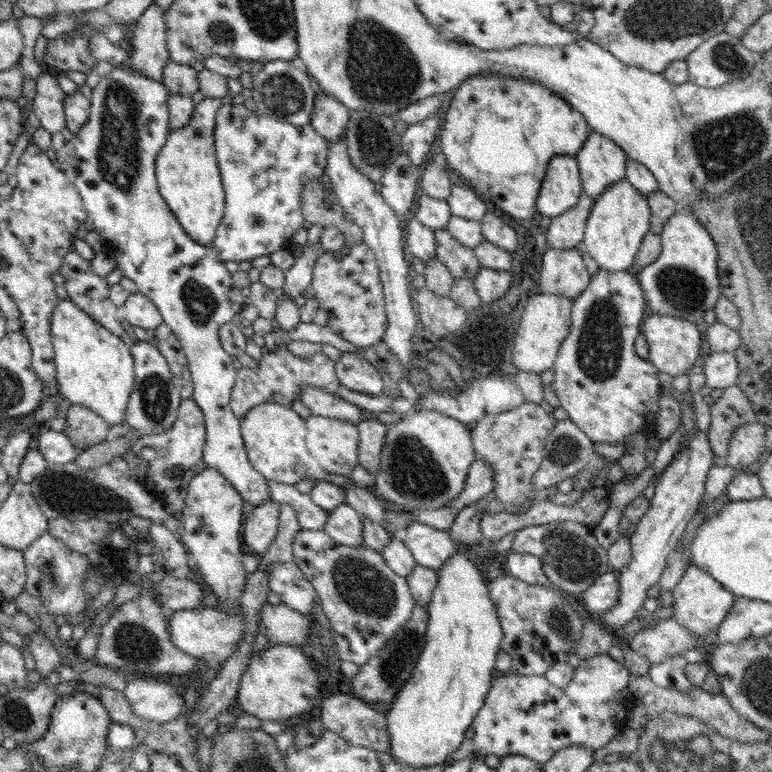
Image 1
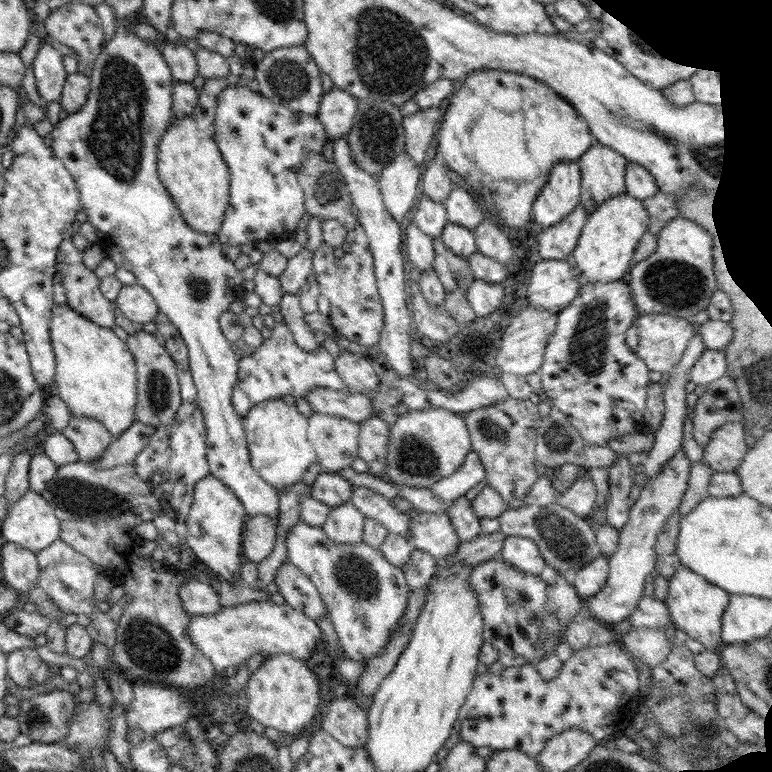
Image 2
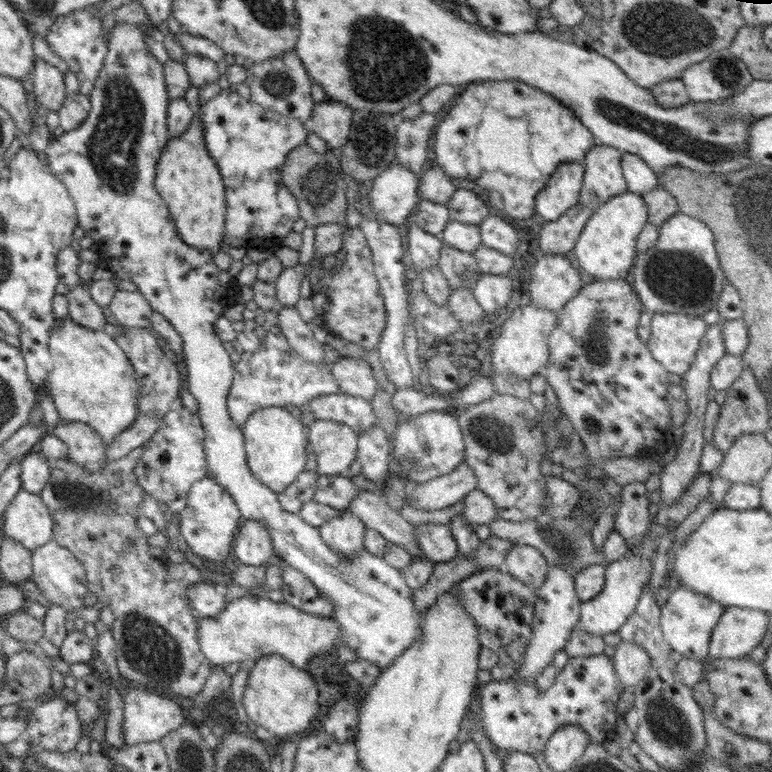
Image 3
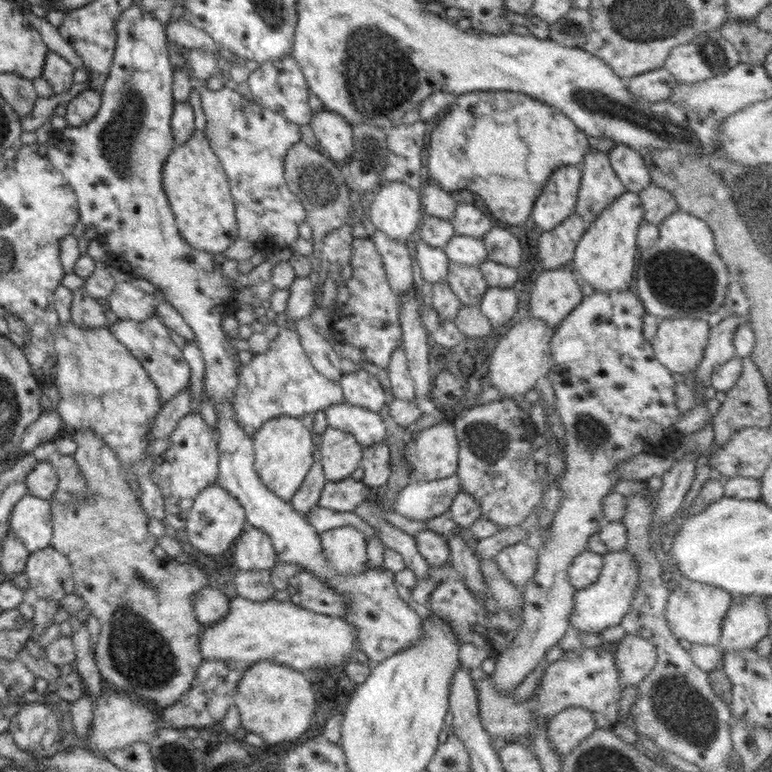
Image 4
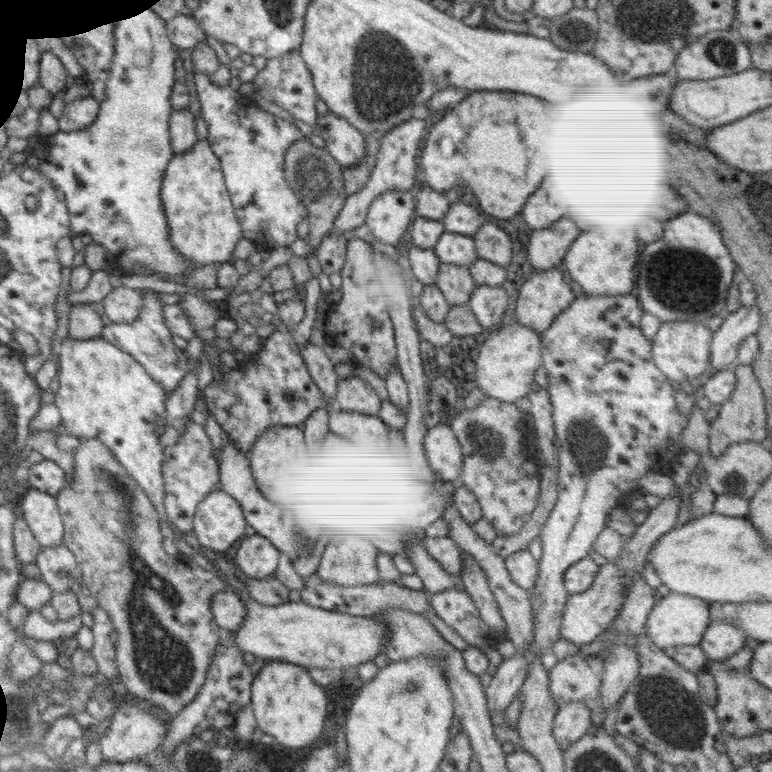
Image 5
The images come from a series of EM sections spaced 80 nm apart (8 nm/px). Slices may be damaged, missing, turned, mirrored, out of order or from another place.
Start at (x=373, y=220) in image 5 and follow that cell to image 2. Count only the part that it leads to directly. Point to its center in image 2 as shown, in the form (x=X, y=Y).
(x=399, y=186)

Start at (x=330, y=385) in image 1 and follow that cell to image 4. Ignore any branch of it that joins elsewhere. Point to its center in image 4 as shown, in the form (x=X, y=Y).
(x=284, y=382)

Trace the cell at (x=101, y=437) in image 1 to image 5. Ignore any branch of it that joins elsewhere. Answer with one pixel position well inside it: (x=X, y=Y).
(x=161, y=610)

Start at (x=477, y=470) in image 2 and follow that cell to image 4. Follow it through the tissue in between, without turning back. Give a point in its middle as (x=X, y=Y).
(x=418, y=500)

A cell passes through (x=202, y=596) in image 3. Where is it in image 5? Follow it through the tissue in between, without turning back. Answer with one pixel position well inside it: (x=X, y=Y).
(x=229, y=612)

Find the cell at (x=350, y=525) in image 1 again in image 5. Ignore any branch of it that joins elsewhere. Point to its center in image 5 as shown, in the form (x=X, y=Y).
(x=349, y=560)

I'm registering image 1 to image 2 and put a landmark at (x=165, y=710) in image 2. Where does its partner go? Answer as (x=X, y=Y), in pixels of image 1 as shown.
(x=151, y=708)

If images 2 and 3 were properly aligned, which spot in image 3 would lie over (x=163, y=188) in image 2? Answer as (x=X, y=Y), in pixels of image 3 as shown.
(x=160, y=199)

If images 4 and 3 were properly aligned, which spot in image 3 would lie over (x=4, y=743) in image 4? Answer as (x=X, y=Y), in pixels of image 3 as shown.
(x=26, y=743)

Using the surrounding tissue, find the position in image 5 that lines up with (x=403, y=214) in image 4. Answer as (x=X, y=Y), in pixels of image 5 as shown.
(x=398, y=210)

